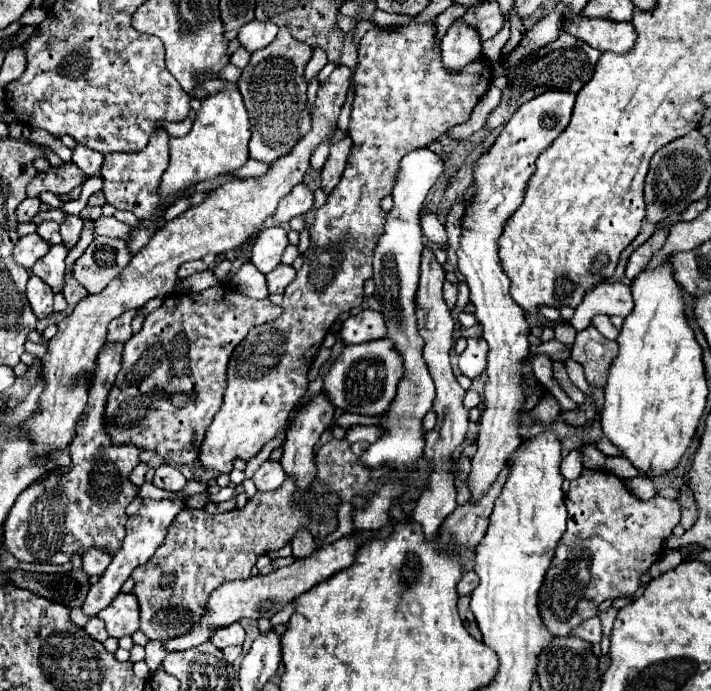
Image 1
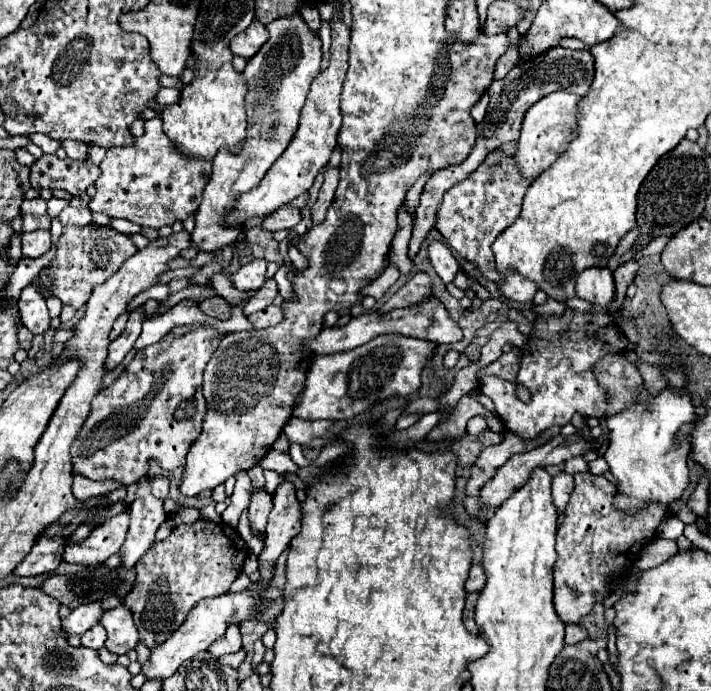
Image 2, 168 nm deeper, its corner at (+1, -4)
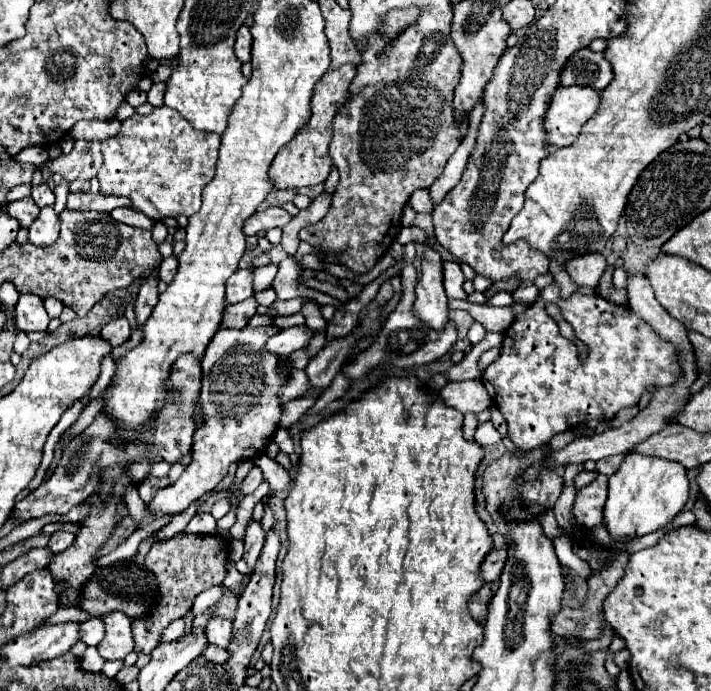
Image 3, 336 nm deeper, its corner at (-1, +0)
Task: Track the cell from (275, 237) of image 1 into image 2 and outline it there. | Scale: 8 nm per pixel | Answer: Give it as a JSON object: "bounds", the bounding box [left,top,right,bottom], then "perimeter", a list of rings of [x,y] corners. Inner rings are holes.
{"bounds":[229,258,267,292],"perimeter":[[[253,258],[251,262],[243,264],[235,274],[231,274],[229,280],[241,292],[259,290],[263,286],[263,282],[265,282],[265,268],[267,268],[267,260]]]}

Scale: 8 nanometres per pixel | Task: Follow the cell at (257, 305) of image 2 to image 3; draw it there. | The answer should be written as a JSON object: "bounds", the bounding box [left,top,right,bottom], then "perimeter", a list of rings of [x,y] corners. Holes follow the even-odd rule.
{"bounds":[221,296,259,328],"perimeter":[[[253,296],[249,300],[227,306],[221,326],[225,326],[225,328],[245,328],[249,318],[257,314],[257,308],[259,308],[259,304],[257,304],[257,300]]]}

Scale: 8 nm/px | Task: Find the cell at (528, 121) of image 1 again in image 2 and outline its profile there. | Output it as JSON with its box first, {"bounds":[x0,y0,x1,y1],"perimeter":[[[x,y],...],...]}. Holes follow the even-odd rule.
{"bounds":[515,92,581,178],"perimeter":[[[553,92],[543,100],[535,102],[525,118],[519,138],[519,148],[515,152],[515,164],[521,168],[525,178],[537,178],[545,168],[549,168],[557,156],[567,148],[567,144],[577,136],[577,114],[579,114],[579,100],[581,96],[569,92]]]}

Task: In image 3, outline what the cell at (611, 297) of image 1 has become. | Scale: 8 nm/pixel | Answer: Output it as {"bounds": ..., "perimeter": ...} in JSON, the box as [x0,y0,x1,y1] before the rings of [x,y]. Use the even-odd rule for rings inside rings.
{"bounds":[565,254,607,290],"perimeter":[[[603,254],[577,256],[575,260],[569,260],[565,264],[565,270],[569,272],[569,276],[573,276],[573,282],[577,286],[587,286],[593,290],[599,288],[605,268],[607,268],[607,260]]]}

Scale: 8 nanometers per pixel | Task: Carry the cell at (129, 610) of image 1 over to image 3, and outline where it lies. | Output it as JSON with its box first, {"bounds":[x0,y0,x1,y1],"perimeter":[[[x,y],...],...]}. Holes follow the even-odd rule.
{"bounds":[97,612,133,660],"perimeter":[[[109,612],[105,618],[105,638],[99,642],[97,650],[105,660],[123,660],[133,652],[131,620],[123,612]]]}

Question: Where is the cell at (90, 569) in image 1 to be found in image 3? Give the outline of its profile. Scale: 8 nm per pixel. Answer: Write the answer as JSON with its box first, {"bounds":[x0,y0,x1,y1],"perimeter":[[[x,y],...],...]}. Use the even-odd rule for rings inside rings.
{"bounds":[49,532,75,554],"perimeter":[[[55,532],[49,540],[49,548],[53,550],[53,554],[61,554],[73,544],[73,540],[75,540],[75,534],[71,532]]]}

